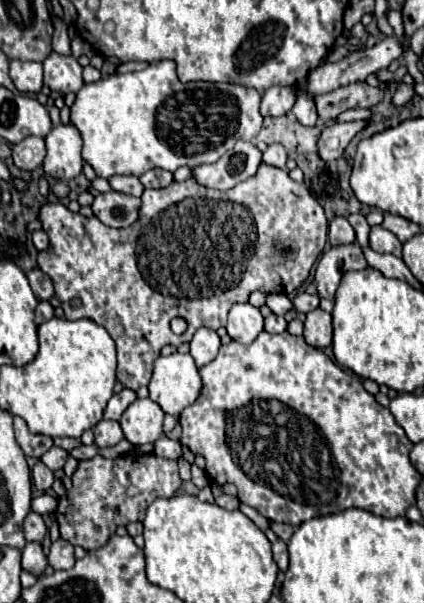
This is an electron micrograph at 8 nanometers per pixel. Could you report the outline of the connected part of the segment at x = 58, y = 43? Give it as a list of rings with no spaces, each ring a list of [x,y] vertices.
[[[53,19],[55,33],[53,33],[53,51],[59,55],[71,55],[69,37],[67,37],[67,25],[61,19]]]

